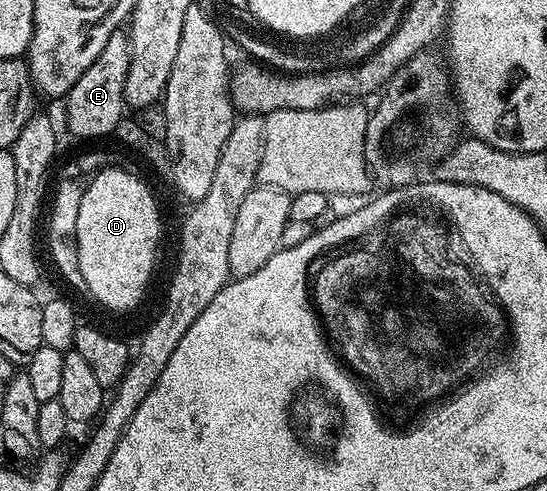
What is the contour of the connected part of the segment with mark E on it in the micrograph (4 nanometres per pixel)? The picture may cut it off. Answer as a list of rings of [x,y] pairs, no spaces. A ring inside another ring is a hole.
[[[116,31],[109,39],[105,51],[93,59],[93,67],[73,83],[67,93],[67,125],[75,137],[108,137],[113,134],[119,120],[125,117],[123,100],[123,84],[129,71],[129,51],[127,50],[127,34]]]

